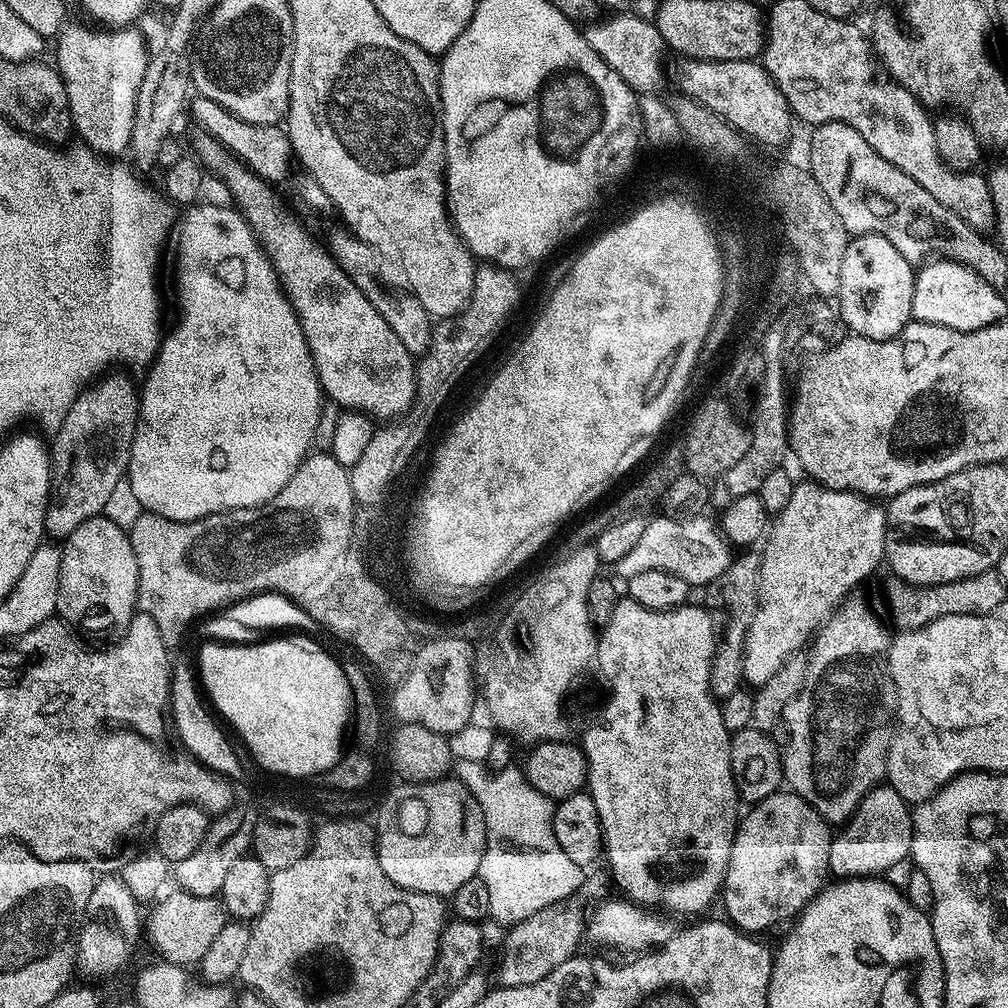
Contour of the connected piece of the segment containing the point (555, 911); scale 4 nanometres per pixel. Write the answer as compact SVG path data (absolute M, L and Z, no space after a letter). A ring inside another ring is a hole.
M577 894L546 906L530 918L511 925L508 938L504 942L504 958L500 966L499 983L503 987L530 986L546 978L550 970L558 970L562 962L577 955L580 939L586 936L586 912L584 916L583 895Z

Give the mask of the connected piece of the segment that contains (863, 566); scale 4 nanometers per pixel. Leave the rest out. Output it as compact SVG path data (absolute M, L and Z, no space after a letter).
M802 482L796 484L794 494L790 494L790 502L786 502L786 510L775 513L774 519L771 521L770 527L767 529L766 535L763 537L764 552L759 553L760 557L760 589L758 590L758 606L754 618L750 622L750 630L746 634L746 642L744 643L744 679L743 683L748 686L759 686L765 684L771 676L778 674L778 670L782 670L782 666L793 656L801 651L800 647L807 645L809 641L815 637L823 624L832 617L832 613L844 603L848 592L855 584L860 584L876 567L881 567L884 560L884 543L886 542L886 534L888 533L888 517L885 509L880 508L875 499L867 496L859 496L856 492L838 492L833 488L824 488L821 484L815 482Z

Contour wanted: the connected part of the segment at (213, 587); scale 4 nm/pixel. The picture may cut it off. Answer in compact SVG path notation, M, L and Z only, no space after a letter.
M327 451L315 452L304 457L290 482L286 482L286 486L262 506L235 508L190 522L178 522L145 512L138 522L134 522L130 535L138 558L136 602L143 615L154 618L165 644L175 646L183 638L191 620L199 621L217 610L227 609L237 600L247 600L261 592L282 596L302 592L304 584L312 584L312 580L332 564L332 556L336 556L336 552L344 548L344 540L348 540L351 501L348 482L340 471L339 462Z

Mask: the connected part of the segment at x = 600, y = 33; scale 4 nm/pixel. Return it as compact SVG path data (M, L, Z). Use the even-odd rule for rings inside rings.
M612 14L609 17L609 20L602 21L603 19L601 19L587 29L586 35L590 46L632 87L633 92L637 94L659 93L660 83L664 80L664 52L666 53L666 45L662 34L656 29L655 23L651 19L642 16L629 16L627 14Z

